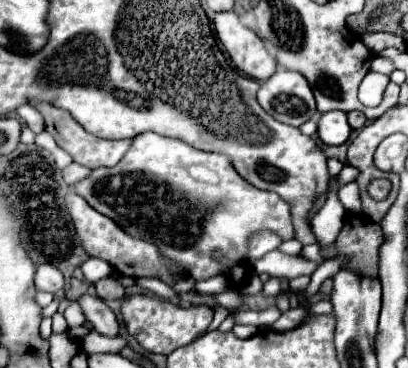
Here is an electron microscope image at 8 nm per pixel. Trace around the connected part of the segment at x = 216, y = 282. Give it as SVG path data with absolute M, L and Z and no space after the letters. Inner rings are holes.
M219 275L210 279L196 282L195 290L200 293L221 293L229 290L225 276Z

